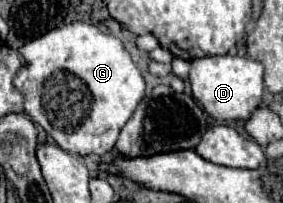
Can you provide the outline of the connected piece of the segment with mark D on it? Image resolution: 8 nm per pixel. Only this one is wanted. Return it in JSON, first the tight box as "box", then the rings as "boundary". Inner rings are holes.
{"box":[190,56,264,120],"boundary":[[[210,56],[190,62],[190,86],[196,102],[214,118],[214,120],[246,120],[250,112],[262,104],[262,80],[264,66],[252,58],[240,56]]]}

